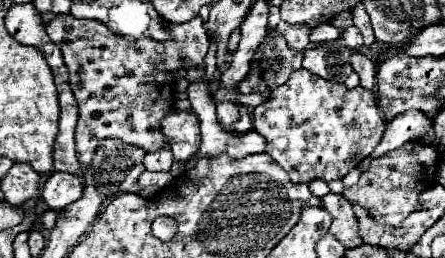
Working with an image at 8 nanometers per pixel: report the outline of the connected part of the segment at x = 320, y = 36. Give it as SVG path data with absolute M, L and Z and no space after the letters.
M320 23L318 27L312 29L310 33L310 43L326 43L326 41L336 41L340 37L340 29L336 29L330 23Z

